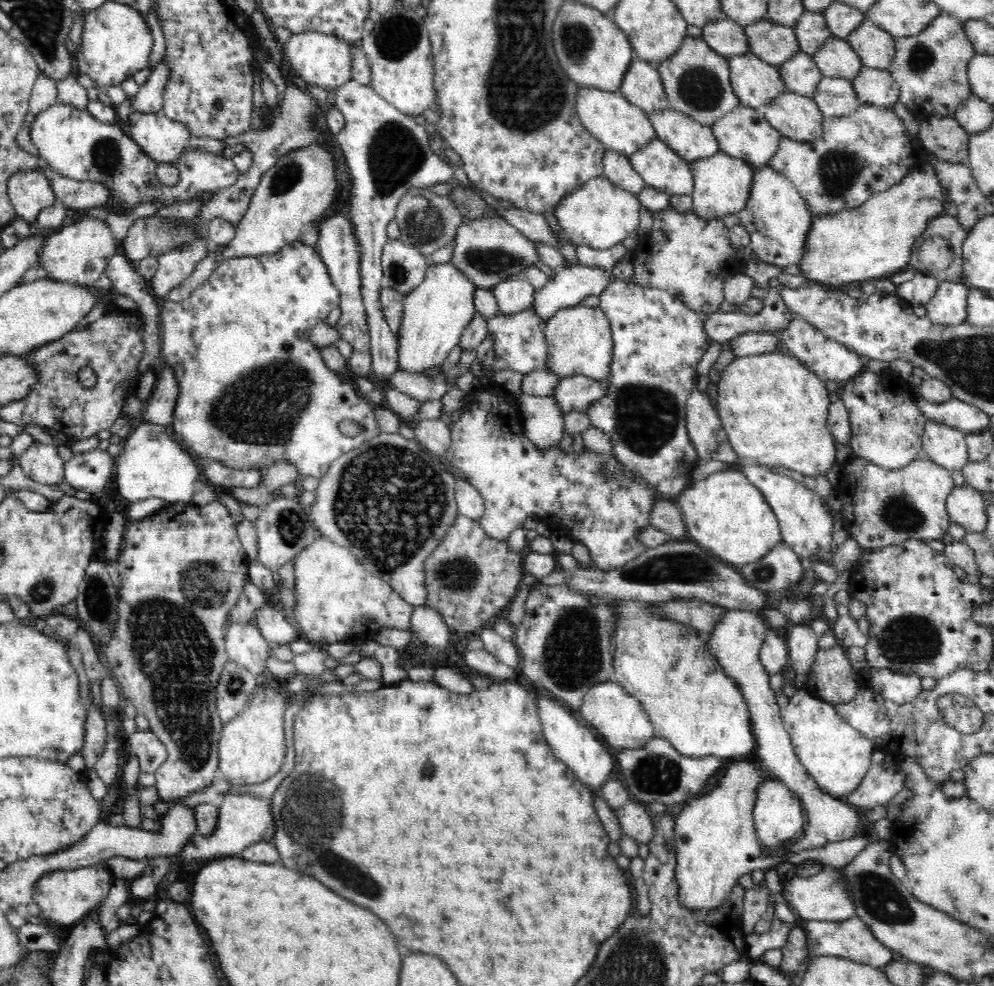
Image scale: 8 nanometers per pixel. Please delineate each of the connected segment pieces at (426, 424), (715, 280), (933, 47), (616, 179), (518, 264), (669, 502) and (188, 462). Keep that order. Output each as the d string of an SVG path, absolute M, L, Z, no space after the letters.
M422 419L414 428L415 440L436 457L444 456L451 442L450 426L441 419Z
M672 206L653 213L653 226L646 246L640 246L633 254L634 275L629 279L643 287L664 289L679 299L690 310L700 314L719 311L725 301L723 284L730 275L738 275L745 263L736 259L737 249L731 244L730 230L720 218L704 219L695 212L679 213Z
M941 12L921 34L895 38L894 46L895 55L887 70L898 83L899 101L919 121L927 121L934 115L954 117L958 105L972 94L967 66L977 53L963 30L963 23Z
M607 149L603 156L603 169L604 176L610 182L635 195L646 186L625 154Z
M483 215L482 218L464 219L455 235L452 264L466 275L466 279L478 286L494 286L510 278L522 275L526 268L539 266L538 248L526 236L504 218Z
M661 497L654 503L650 525L677 541L686 534L686 525L679 505L673 498Z
M136 419L133 430L126 437L122 452L115 458L115 463L114 480L117 490L130 504L146 498L162 498L165 502L174 504L194 501L195 486L199 479L199 461L172 439L169 427Z

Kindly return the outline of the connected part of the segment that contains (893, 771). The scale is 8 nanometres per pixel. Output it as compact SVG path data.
M897 761L887 769L884 763L874 763L866 772L858 789L840 799L868 812L871 808L892 800L905 786L906 777Z

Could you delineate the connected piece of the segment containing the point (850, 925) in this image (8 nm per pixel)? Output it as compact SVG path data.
M857 916L842 922L807 920L804 932L809 942L811 956L834 956L882 969L892 961L892 950L886 948Z

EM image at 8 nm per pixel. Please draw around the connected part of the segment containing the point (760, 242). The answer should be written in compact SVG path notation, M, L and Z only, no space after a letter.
M761 166L754 173L746 206L737 216L738 224L742 224L743 229L751 236L755 260L779 268L802 262L806 254L806 238L815 216L788 178L768 166Z

